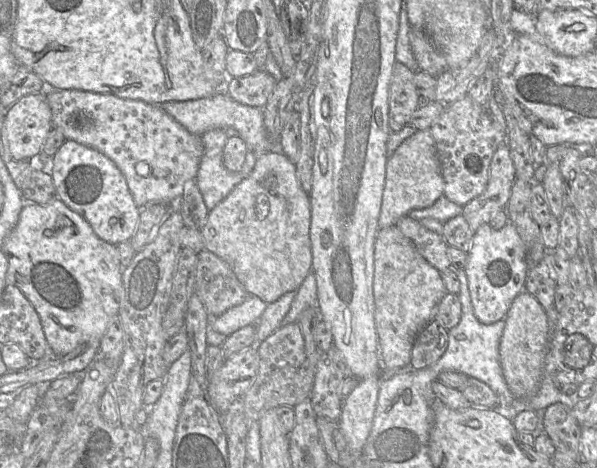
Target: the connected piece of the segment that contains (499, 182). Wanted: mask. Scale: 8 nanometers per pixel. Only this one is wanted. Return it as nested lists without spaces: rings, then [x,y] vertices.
[[[504,142],[493,154],[485,191],[463,206],[462,215],[473,232],[489,224],[493,215],[506,208],[515,179],[516,170]]]

